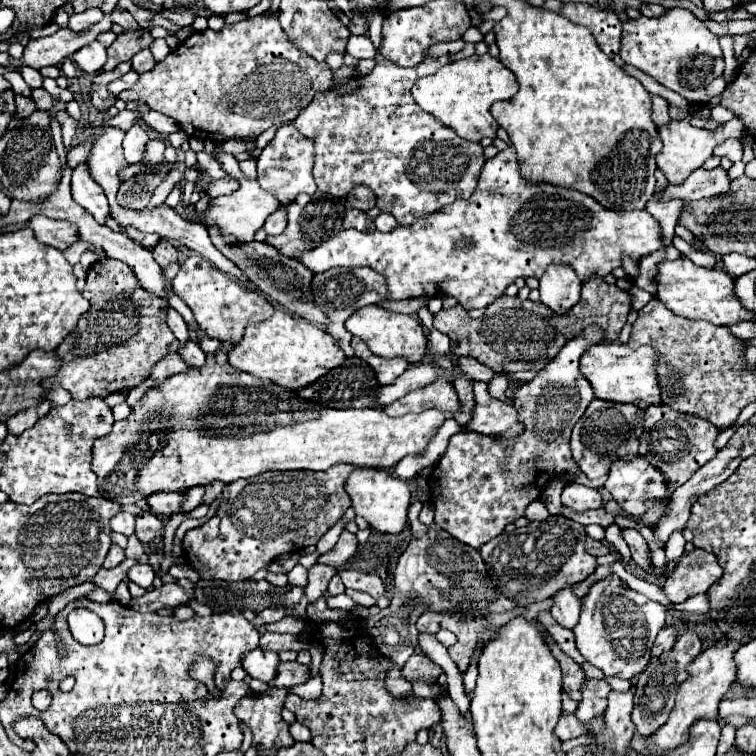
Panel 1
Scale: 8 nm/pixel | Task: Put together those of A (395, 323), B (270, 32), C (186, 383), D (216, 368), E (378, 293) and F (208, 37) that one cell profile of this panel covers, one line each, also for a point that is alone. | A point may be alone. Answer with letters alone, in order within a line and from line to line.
A
B F
C D
E

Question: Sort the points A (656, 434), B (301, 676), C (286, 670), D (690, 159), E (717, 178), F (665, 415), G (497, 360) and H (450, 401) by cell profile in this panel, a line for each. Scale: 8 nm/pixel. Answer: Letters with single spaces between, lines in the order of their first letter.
A F
B C
D
E
G
H

